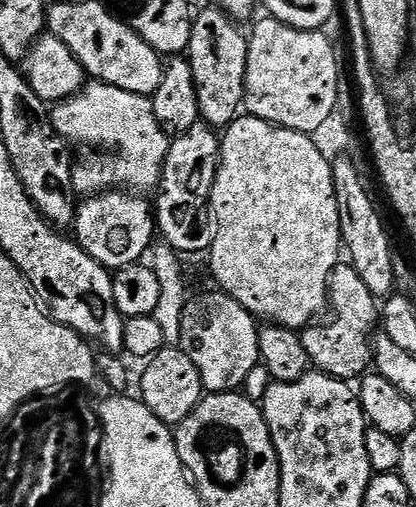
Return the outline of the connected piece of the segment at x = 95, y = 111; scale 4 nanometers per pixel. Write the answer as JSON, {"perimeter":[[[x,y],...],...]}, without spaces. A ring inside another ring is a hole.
{"perimeter":[[[94,81],[87,83],[78,90],[77,93],[65,98],[53,106],[49,110],[50,121],[54,124],[54,129],[62,137],[65,137],[67,142],[75,143],[79,141],[82,145],[95,147],[101,141],[106,141],[114,145],[114,156],[110,160],[96,159],[91,156],[88,163],[90,169],[86,169],[77,174],[77,182],[79,184],[86,183],[90,179],[98,179],[109,169],[120,171],[121,186],[129,187],[134,191],[146,191],[142,189],[157,190],[158,181],[162,178],[162,168],[164,167],[164,159],[168,155],[168,147],[171,143],[171,138],[160,127],[160,123],[156,123],[156,115],[154,114],[154,102],[151,98],[141,97],[132,91],[124,91],[115,85],[106,85],[102,81]]]}

